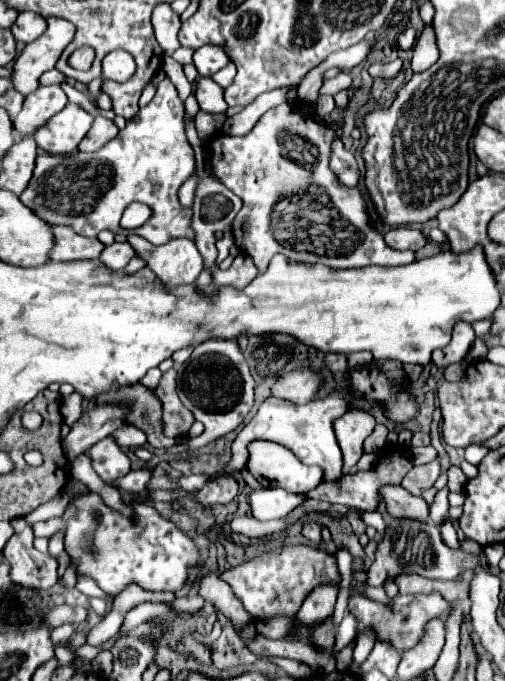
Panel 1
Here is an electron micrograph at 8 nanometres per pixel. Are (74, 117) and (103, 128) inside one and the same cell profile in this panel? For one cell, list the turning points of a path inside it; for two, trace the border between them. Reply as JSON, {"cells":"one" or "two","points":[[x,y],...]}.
{"cells":"two","points":[[78,151],[78,145],[85,139],[85,136],[90,132],[90,129],[94,124],[94,119]]}

